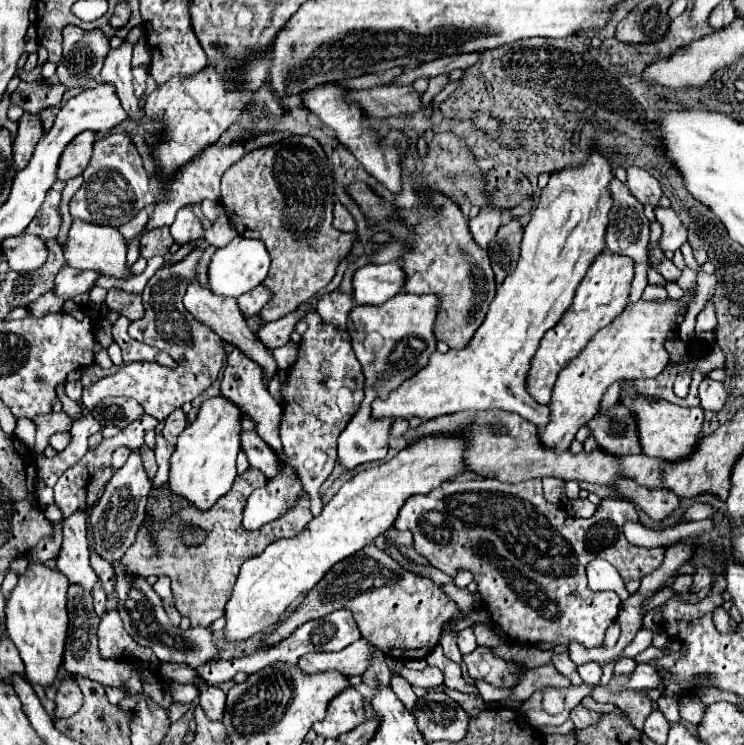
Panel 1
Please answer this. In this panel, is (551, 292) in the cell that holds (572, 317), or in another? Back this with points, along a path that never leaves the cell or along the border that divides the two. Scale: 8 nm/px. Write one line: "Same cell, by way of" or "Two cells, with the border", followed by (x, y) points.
Two cells, with the border (535, 357), (543, 336), (559, 322), (563, 312), (571, 305), (576, 287), (583, 280), (588, 267), (592, 264), (592, 259), (595, 259)

